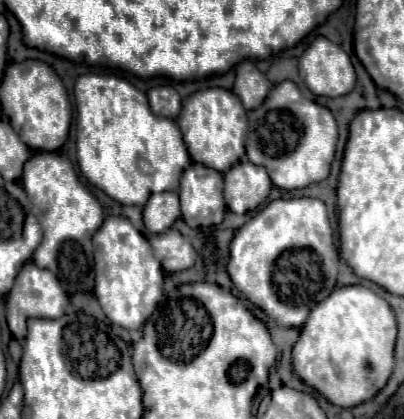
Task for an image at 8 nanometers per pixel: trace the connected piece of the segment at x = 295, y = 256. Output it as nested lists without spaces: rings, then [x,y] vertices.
[[[318,198],[272,200],[236,230],[230,244],[228,274],[232,284],[278,326],[300,328],[308,312],[336,286],[338,254],[332,246],[326,204]]]

